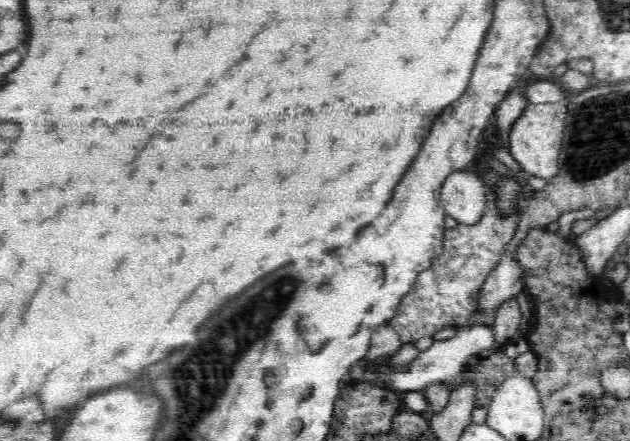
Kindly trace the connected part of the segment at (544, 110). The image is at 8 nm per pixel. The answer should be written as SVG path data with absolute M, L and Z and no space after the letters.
M567 99L556 103L527 105L524 114L514 122L508 134L508 152L525 172L550 179L558 173L558 154L564 137Z

